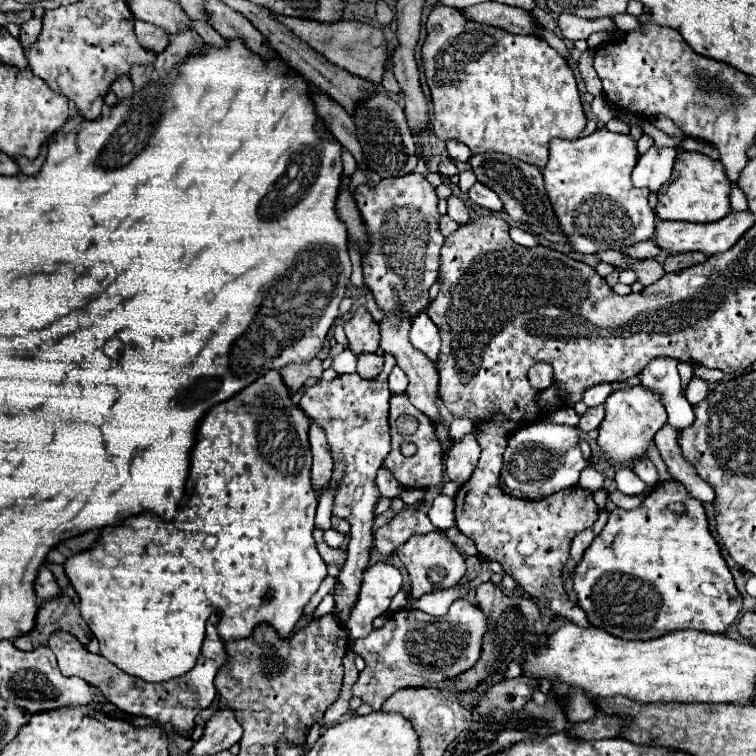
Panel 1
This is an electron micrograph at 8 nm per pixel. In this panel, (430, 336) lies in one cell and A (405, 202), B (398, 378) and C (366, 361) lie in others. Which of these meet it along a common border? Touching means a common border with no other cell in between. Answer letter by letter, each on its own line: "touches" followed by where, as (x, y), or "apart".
A: touches (418, 315)
B: apart
C: apart

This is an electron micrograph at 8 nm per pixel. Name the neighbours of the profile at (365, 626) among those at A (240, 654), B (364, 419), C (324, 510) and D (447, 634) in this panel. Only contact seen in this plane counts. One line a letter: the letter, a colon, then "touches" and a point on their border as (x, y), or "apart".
A: touches (346, 629)
B: touches (357, 594)
C: apart
D: touches (364, 635)

